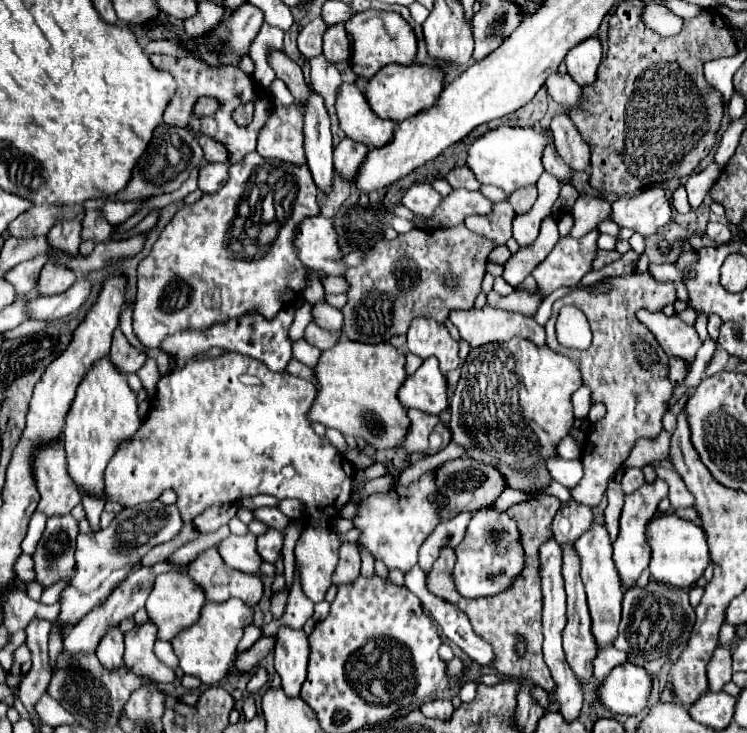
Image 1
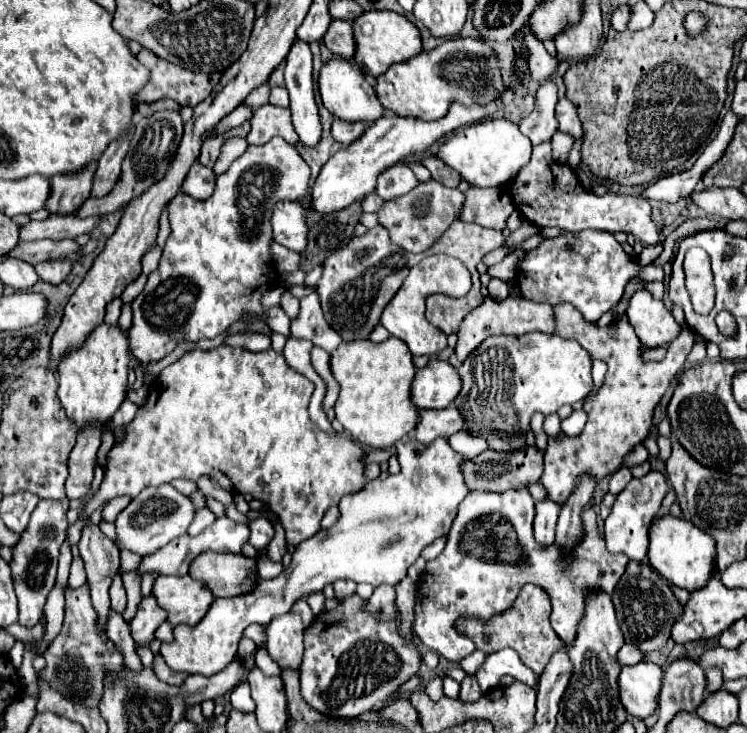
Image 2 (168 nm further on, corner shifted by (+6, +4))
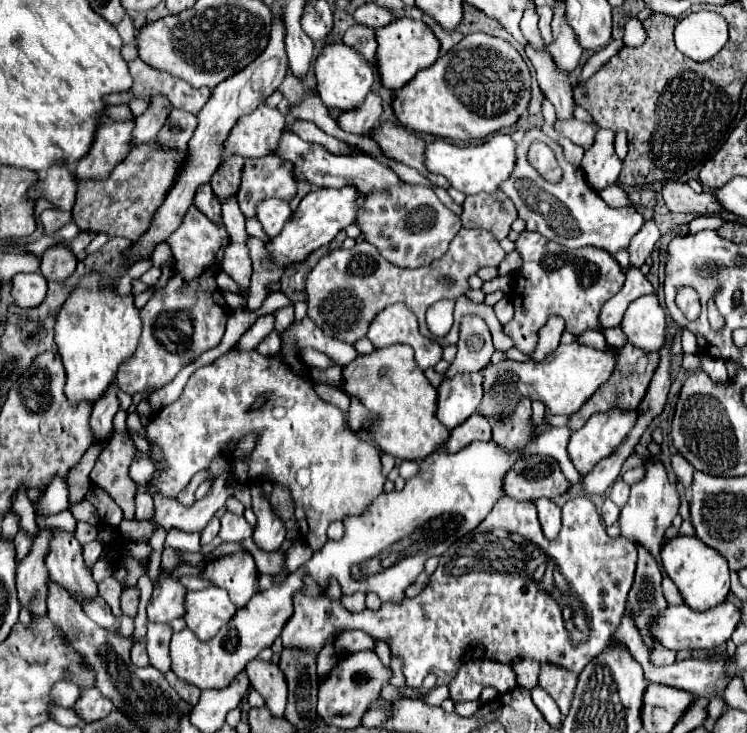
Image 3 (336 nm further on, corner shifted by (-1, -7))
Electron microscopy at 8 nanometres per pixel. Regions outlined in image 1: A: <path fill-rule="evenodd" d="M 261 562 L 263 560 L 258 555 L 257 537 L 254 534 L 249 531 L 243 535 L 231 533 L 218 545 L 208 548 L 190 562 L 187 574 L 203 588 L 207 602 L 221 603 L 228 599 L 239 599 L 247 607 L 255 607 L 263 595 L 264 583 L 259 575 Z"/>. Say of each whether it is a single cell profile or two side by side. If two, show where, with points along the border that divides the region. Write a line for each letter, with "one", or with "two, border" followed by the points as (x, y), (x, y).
A: two, border (215, 546), (217, 552), (228, 566), (246, 573), (258, 575)

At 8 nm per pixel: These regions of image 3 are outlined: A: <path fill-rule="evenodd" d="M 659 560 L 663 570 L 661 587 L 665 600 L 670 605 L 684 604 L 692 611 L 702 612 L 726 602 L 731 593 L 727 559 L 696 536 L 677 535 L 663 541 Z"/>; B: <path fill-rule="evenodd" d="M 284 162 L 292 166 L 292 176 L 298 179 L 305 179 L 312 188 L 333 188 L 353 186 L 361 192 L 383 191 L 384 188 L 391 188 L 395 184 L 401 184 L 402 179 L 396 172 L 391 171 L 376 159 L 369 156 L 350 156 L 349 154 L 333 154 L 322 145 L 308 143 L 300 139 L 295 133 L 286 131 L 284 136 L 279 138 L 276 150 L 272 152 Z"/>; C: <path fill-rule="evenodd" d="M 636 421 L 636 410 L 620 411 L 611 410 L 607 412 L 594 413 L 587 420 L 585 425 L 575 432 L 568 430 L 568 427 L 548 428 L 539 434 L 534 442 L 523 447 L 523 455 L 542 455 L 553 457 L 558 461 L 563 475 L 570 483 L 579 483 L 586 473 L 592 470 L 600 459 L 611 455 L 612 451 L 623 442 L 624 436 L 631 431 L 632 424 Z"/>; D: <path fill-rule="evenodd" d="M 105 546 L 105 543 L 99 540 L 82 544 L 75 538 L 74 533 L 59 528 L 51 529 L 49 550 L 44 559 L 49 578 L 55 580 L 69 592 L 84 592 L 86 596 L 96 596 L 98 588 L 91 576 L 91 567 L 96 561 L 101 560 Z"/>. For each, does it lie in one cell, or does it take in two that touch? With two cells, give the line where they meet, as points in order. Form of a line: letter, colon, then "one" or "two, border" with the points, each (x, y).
A: two, border (663, 573), (669, 577), (684, 603)
B: one
C: two, border (572, 432), (567, 440), (566, 453), (572, 464), (584, 474)
D: two, border (82, 544), (83, 561), (90, 570)

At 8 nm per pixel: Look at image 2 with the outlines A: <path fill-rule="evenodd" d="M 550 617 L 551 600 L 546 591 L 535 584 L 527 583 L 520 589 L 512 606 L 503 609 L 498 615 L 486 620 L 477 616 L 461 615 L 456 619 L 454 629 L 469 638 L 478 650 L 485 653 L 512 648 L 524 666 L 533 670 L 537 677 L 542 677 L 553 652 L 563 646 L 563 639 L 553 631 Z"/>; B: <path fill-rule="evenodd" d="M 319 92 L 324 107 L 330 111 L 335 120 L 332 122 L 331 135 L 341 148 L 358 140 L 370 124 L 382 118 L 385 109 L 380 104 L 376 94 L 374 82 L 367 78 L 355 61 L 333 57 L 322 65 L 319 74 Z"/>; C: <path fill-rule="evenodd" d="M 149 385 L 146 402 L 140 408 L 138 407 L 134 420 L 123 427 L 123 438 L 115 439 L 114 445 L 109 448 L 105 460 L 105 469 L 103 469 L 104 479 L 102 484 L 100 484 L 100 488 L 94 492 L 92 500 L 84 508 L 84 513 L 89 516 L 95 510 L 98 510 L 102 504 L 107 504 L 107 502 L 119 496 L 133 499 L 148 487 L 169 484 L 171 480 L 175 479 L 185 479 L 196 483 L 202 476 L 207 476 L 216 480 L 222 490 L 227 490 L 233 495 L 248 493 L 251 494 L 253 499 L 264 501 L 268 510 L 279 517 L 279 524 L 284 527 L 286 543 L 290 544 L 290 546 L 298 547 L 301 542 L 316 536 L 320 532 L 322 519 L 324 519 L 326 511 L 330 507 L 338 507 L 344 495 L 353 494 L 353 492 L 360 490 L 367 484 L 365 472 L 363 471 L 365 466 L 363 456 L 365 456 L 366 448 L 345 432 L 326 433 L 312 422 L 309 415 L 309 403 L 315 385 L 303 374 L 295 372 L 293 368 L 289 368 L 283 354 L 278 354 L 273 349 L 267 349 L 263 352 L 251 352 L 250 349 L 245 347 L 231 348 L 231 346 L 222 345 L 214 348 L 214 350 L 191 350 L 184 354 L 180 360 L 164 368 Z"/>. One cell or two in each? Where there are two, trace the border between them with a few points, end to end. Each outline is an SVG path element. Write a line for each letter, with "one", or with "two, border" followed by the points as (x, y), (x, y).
A: one
B: two, border (335, 119), (339, 118), (345, 122), (361, 122), (366, 127)
C: one

